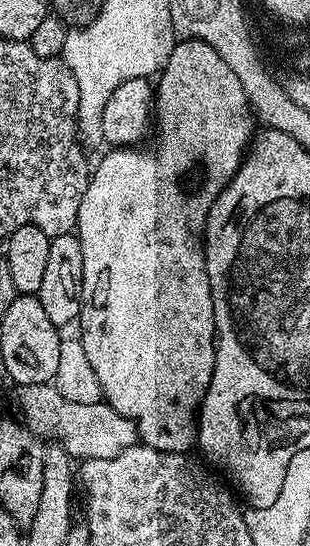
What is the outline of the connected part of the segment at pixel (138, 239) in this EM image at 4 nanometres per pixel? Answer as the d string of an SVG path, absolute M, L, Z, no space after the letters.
M194 38L176 43L167 60L164 70L160 71L155 82L155 134L157 143L153 150L142 148L113 148L101 158L101 163L94 165L87 184L87 192L83 192L83 204L79 204L79 216L75 233L83 248L83 296L81 297L81 317L79 319L79 337L83 344L83 352L87 352L87 360L91 360L91 368L95 368L95 376L99 376L99 384L105 393L104 401L108 402L115 412L124 418L130 418L137 426L137 437L146 446L162 450L165 453L183 454L197 446L197 419L201 399L204 398L211 384L211 376L215 368L217 355L217 325L211 300L211 284L207 280L205 267L205 216L211 204L223 192L225 185L237 175L241 167L241 159L254 137L253 122L255 115L247 96L243 92L243 84L223 64L223 56L211 48L211 44L200 42Z

